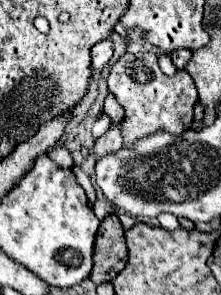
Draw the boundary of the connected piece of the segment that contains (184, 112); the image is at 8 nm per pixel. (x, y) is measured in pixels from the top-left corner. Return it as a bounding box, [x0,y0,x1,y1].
[107,52,197,144]

